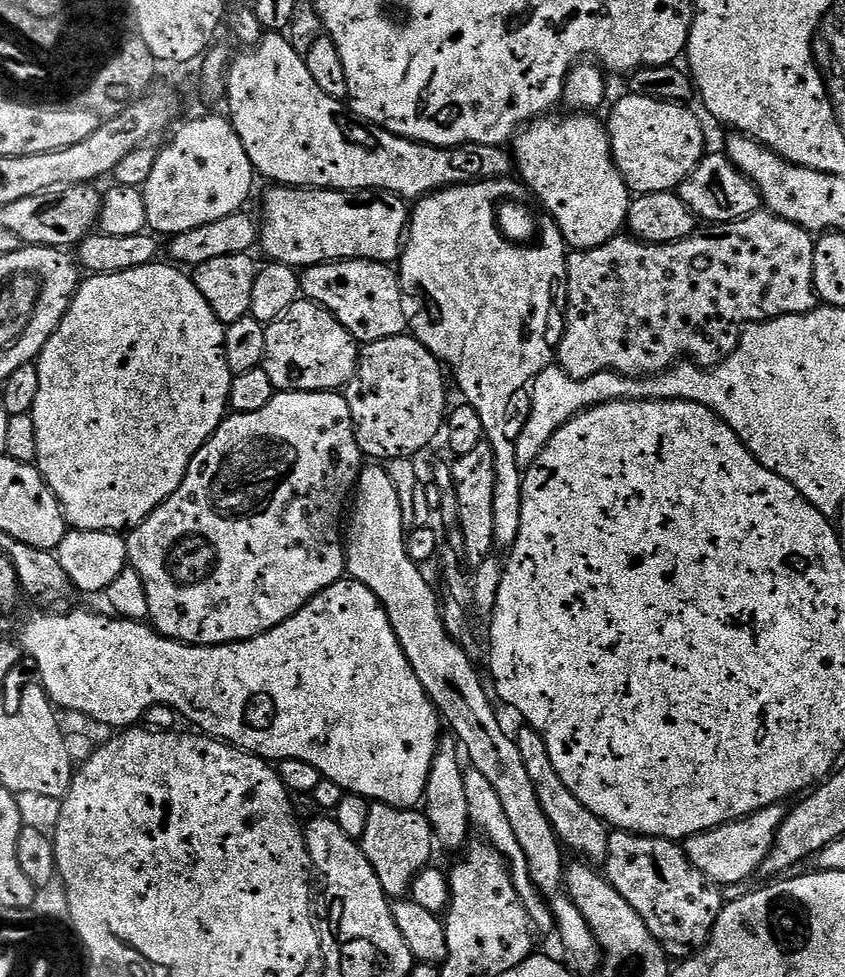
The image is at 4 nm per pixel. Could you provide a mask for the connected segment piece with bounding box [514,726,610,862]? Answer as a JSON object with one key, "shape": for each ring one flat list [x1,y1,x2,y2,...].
{"shape":[[521,727,520,733,515,733,514,739,518,750,522,754,522,763,530,773,530,782,534,782,534,794,538,794,538,802,542,802,542,814,550,822,550,826,556,832,561,845,569,853,581,852,583,859,588,862,603,862,606,858,606,846,608,845,609,825,596,817,593,812,586,810,574,794,558,778,558,770,554,770,554,762,550,762,550,754,546,750,546,742,533,728]]}

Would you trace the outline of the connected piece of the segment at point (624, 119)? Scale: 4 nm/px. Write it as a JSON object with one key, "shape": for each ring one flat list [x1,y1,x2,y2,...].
{"shape":[[624,94,624,97,617,102,612,108,612,113,609,114,608,120,606,119,606,127,608,130,608,137,612,143,612,156,616,159,616,165,618,170,622,174,622,178,628,184,629,189,633,193,643,194,646,192,671,192,673,190,679,189,681,182,683,182,689,174,692,173,700,161,704,159,706,155,706,149,704,149,704,128,700,125,700,120,691,112,691,107,685,106,683,104,671,104,665,100,655,100,654,98,646,98,645,96,634,96,631,94]]}

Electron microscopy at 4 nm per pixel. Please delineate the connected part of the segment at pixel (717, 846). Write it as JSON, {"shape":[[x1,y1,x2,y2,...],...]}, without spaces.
{"shape":[[783,803,766,806,754,814,742,817,741,820,732,820,729,824,694,834,683,841,686,858,717,886,740,884,763,867,766,854,772,849,778,826,782,826,784,821,785,811]]}

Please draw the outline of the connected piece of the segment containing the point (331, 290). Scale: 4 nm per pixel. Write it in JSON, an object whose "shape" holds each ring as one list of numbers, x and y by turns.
{"shape":[[329,260,300,272,303,299,322,306,361,345,405,335,408,323,402,310,402,290,395,267,379,260]]}

